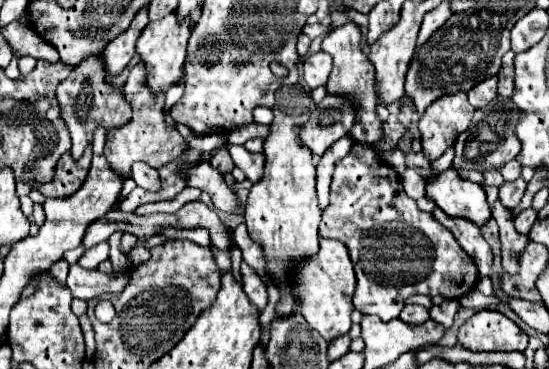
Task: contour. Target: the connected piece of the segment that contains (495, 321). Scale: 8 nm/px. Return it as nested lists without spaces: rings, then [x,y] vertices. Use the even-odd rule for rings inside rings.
[[[478,311],[460,329],[458,343],[470,351],[524,351],[528,335],[498,311]]]

